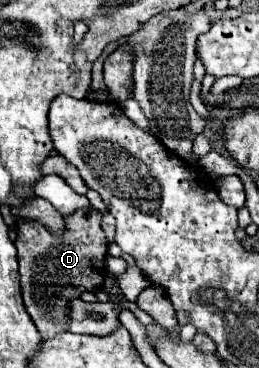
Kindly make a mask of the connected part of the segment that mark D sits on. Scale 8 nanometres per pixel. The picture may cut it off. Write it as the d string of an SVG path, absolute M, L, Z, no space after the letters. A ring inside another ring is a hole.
M76 210L70 218L66 218L64 236L52 236L42 224L26 220L16 226L18 238L18 262L20 262L20 286L24 306L34 320L42 338L56 336L64 332L62 324L66 324L66 300L80 296L80 292L96 292L102 288L106 266L106 236L100 228L102 214L96 210ZM64 286L72 286L74 290L62 290Z

